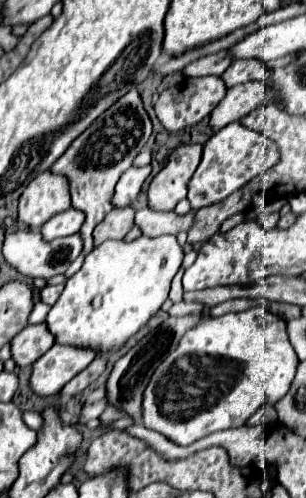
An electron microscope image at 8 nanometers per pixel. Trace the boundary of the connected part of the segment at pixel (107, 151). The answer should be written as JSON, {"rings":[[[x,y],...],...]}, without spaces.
{"rings":[[[130,90],[124,98],[120,98],[112,108],[108,108],[90,128],[86,128],[86,134],[82,138],[74,140],[74,146],[54,162],[50,168],[52,174],[62,174],[70,182],[70,198],[72,198],[72,208],[80,210],[86,214],[86,220],[82,224],[82,254],[92,252],[94,242],[92,242],[92,230],[96,224],[104,220],[108,212],[114,210],[112,204],[112,194],[114,186],[120,180],[120,176],[133,165],[138,152],[146,144],[146,140],[152,134],[152,122],[142,106],[142,100],[134,90]]]}

